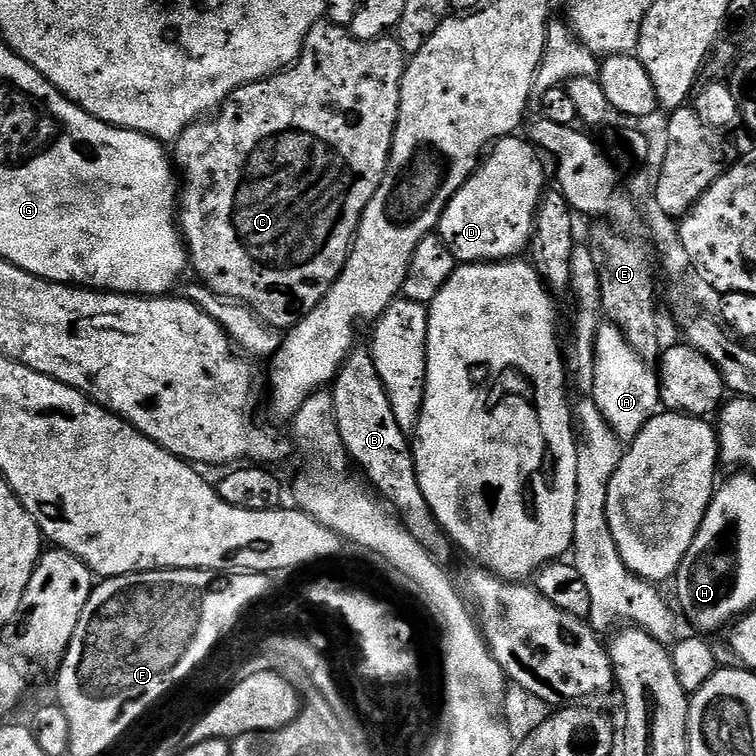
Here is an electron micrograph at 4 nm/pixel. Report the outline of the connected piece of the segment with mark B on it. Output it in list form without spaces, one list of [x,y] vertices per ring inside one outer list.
[[[367,347],[353,348],[340,368],[340,373],[336,375],[330,391],[334,398],[338,430],[342,434],[342,442],[346,446],[349,457],[355,463],[356,460],[360,463],[359,471],[367,477],[374,488],[376,486],[380,490],[379,495],[395,509],[404,529],[414,534],[414,538],[418,538],[418,542],[422,542],[422,546],[426,546],[433,556],[444,558],[448,548],[450,549],[449,541],[418,486],[412,444],[409,437],[398,426],[398,418],[394,418],[390,398],[374,366],[372,353]]]

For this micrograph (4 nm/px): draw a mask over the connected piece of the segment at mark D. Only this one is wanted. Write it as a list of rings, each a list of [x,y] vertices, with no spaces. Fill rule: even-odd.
[[[505,136],[491,145],[472,177],[450,198],[440,216],[438,235],[457,261],[479,264],[510,260],[519,257],[523,253],[520,251],[532,243],[536,211],[546,188],[544,164],[536,145],[518,137]]]

